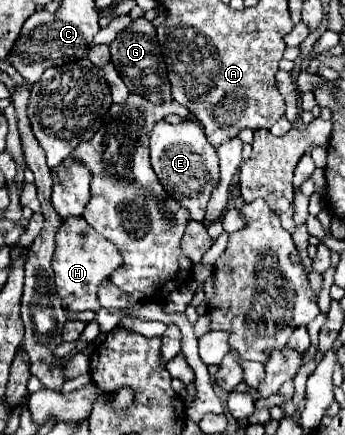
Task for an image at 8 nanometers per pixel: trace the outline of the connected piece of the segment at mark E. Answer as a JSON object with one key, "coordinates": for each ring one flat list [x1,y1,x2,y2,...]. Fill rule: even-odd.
{"coordinates":[[158,121,150,131,150,159,164,191,168,191,172,199,176,199,190,211,192,221,204,221,206,203,212,191,218,187,220,171,216,149,208,143,200,123,182,121,178,125,172,125,166,121]]}

